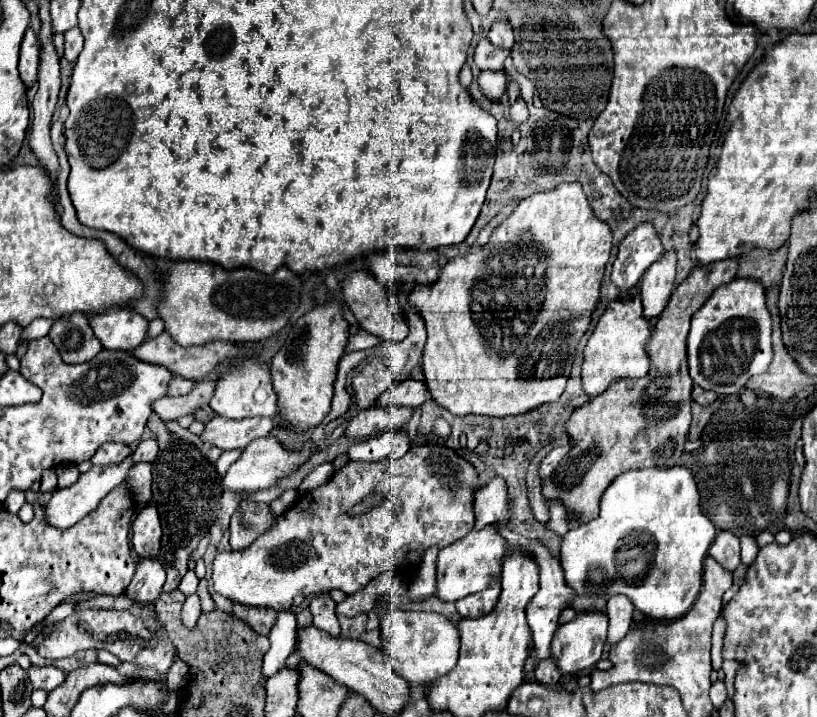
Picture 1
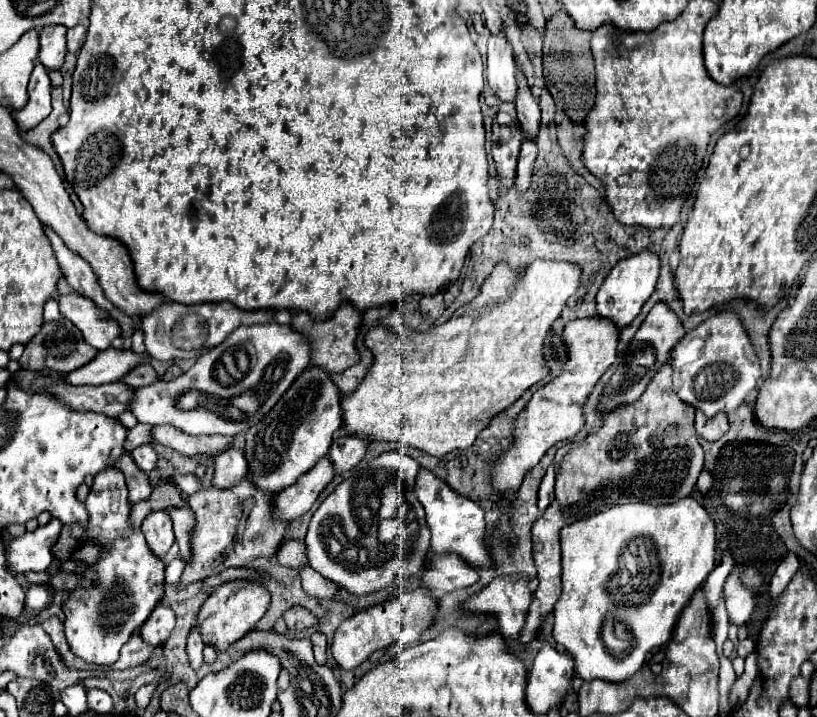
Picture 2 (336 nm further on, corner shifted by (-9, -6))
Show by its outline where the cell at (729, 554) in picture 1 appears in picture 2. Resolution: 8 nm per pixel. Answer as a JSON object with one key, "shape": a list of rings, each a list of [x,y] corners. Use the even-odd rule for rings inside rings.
{"shape":[[[721,600],[721,604],[715,608],[711,620],[713,620],[713,622],[711,622],[711,626],[713,626],[713,638],[715,638],[717,646],[721,648],[723,642],[727,640],[727,628],[729,628],[729,624],[727,624],[727,610],[725,610],[725,602],[723,602],[723,600]]]}

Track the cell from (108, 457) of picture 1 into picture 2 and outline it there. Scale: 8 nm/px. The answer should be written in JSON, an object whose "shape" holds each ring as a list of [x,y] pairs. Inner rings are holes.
{"shape":[[[105,468],[95,476],[85,508],[89,514],[89,526],[85,526],[85,530],[63,526],[57,544],[53,544],[53,556],[57,560],[67,560],[79,542],[93,542],[101,548],[99,560],[91,570],[81,574],[81,584],[69,592],[69,598],[63,602],[65,638],[73,654],[81,660],[111,666],[119,658],[121,646],[143,626],[153,608],[161,602],[165,564],[149,550],[143,534],[131,530],[131,504],[125,476],[119,470]]]}

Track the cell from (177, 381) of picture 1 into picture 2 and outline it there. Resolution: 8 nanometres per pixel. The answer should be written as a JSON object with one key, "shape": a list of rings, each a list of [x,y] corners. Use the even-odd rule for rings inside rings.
{"shape":[[[143,362],[143,364],[137,364],[129,374],[125,374],[125,378],[121,382],[127,384],[127,386],[131,386],[131,388],[139,388],[139,386],[153,384],[155,380],[157,380],[155,370],[151,368],[149,362]]]}

